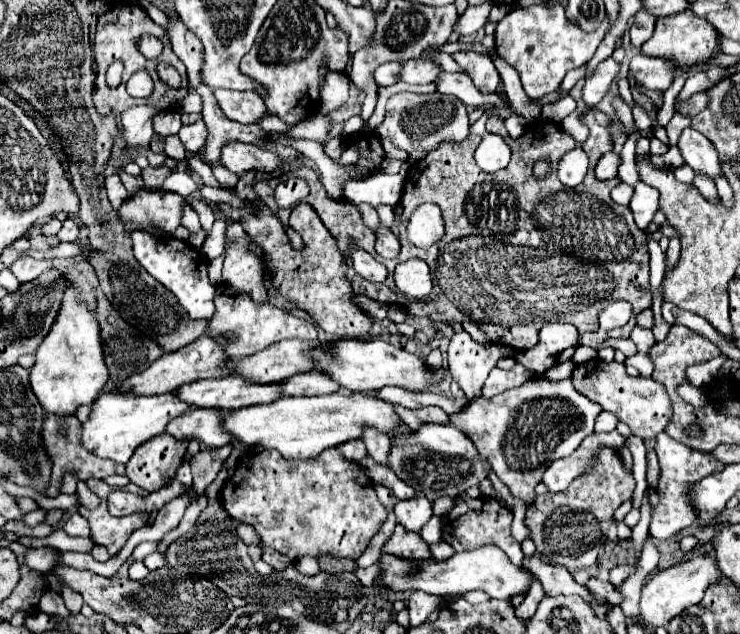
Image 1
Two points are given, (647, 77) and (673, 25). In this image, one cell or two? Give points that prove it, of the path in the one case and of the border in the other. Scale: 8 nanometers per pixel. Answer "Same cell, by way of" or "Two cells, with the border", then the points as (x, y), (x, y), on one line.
Two cells, with the border (641, 53), (653, 57), (669, 59), (669, 61), (676, 61), (678, 65), (675, 73), (676, 75)

